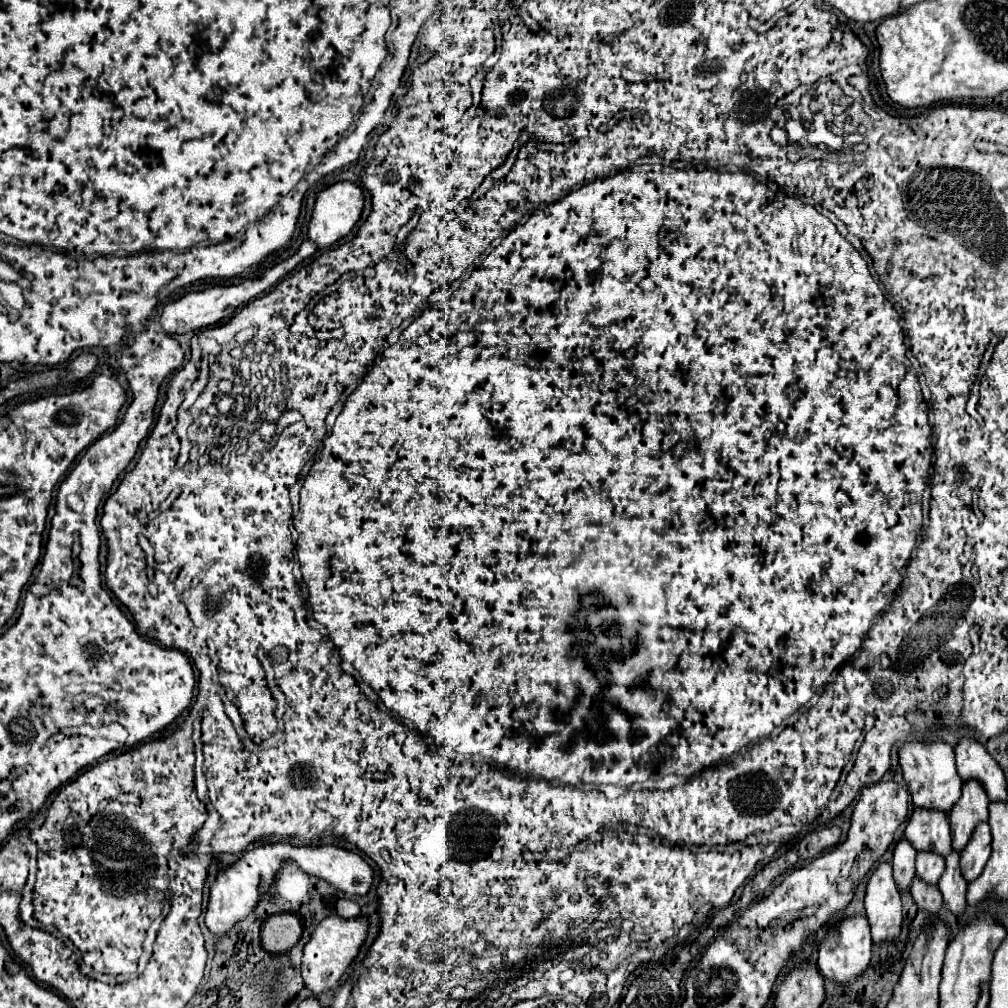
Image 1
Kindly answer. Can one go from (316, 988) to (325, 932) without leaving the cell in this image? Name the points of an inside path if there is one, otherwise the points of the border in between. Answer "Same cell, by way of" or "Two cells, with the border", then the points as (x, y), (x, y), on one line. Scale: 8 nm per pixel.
Same cell, by way of (319, 960)

